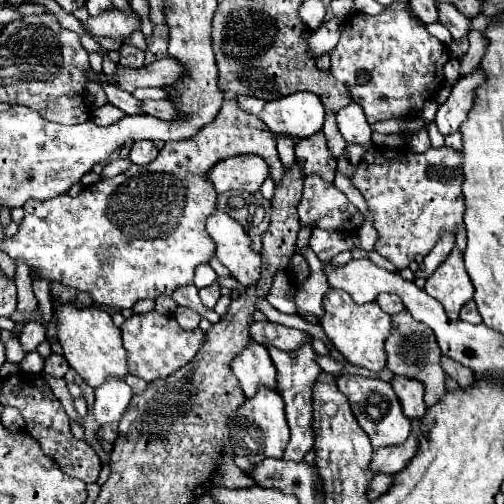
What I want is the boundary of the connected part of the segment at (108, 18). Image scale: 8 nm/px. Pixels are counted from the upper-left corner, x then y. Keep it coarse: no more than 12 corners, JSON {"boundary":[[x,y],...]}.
{"boundary":[[118,8],[82,22],[92,36],[124,38],[140,30],[136,12]]}

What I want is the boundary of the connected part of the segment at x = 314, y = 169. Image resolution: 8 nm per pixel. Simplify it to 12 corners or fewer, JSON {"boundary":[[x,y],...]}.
{"boundary":[[324,132],[296,142],[296,158],[306,174],[334,180],[338,160]]}

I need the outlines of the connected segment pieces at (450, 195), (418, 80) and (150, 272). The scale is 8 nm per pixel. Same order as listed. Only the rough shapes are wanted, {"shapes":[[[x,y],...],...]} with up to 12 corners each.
{"shapes":[[[370,146],[352,174],[398,270],[464,216],[460,152]],[[396,2],[330,58],[368,124],[420,112],[446,46]],[[224,100],[150,164],[28,200],[2,248],[118,310],[192,284],[206,172],[276,138]]]}

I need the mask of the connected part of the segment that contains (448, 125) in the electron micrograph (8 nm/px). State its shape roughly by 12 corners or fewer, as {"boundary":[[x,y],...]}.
{"boundary":[[478,68],[454,84],[434,118],[442,136],[458,132],[474,106]]}

